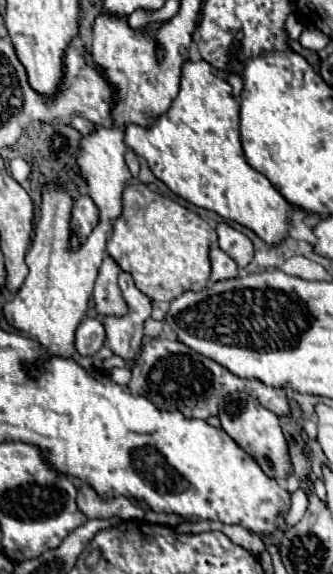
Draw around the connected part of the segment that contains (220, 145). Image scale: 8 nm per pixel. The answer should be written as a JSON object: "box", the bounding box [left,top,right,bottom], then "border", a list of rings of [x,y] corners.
{"box":[125,61,297,247],"border":[[[207,61],[185,63],[183,75],[181,75],[181,91],[173,101],[173,109],[161,115],[157,123],[149,129],[143,129],[139,125],[129,125],[125,131],[125,143],[131,149],[135,149],[139,157],[147,159],[153,175],[159,181],[163,181],[175,195],[187,199],[197,207],[215,211],[223,219],[235,221],[255,231],[259,239],[265,241],[269,247],[275,247],[289,237],[289,221],[293,211],[297,209],[289,205],[285,197],[281,197],[281,193],[269,183],[265,175],[261,175],[247,163],[241,147],[241,135],[239,135],[239,103],[233,97],[231,85],[215,77]]]}

